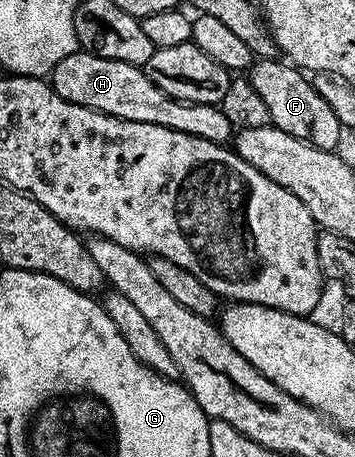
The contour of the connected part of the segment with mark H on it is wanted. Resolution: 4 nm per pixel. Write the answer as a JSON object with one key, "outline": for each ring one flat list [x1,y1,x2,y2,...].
{"outline":[[88,52,72,54,55,64,51,85,55,93,63,96,63,100,88,110,98,110,101,114,109,114,112,118,159,124,163,128,187,132,203,140,222,144,228,143,235,134,235,127,217,106,175,100,167,96,167,92,155,88,142,67,119,60,107,60]]}

